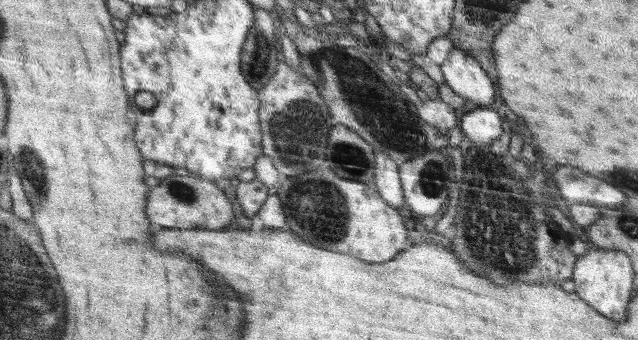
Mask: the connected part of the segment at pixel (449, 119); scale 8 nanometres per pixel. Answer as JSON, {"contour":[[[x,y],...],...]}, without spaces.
{"contour":[[[410,94],[409,100],[419,110],[420,119],[423,119],[434,127],[438,127],[442,133],[456,126],[458,119],[454,114],[454,106],[450,106],[442,98],[438,97],[435,100],[429,100],[424,103],[414,94]]]}

